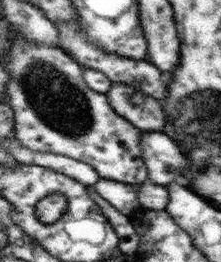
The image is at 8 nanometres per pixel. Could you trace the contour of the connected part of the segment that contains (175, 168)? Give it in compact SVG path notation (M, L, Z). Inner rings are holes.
M144 131L140 137L148 177L156 184L167 187L182 181L182 173L190 168L180 147L164 132Z

